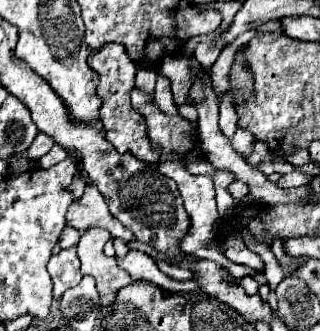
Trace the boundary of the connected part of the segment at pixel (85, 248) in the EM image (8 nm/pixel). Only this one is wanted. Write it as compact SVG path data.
M91 228L87 230L77 246L77 256L81 260L81 274L89 274L97 282L97 290L101 296L101 306L111 306L115 302L115 294L133 282L133 278L119 268L115 258L107 258L103 254L105 242L111 240L107 230Z

